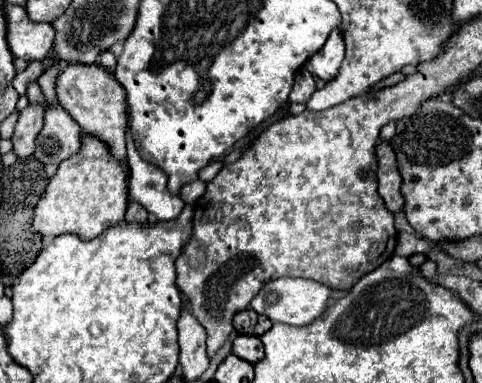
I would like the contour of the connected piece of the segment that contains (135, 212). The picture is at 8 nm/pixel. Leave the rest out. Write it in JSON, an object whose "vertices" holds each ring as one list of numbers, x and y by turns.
{"vertices":[[128,196,128,210,126,210,124,220,126,222,136,222,136,224,146,224,148,222,148,210]]}

